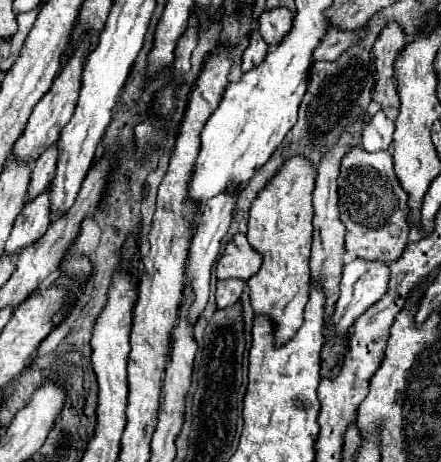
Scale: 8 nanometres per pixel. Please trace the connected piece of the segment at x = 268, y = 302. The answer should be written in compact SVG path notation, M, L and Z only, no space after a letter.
M305 156L285 160L279 172L257 194L249 208L247 240L263 256L257 274L249 278L251 306L255 312L271 316L279 344L291 340L303 324L303 308L309 300L309 254L313 236L313 206L311 192L317 170Z

